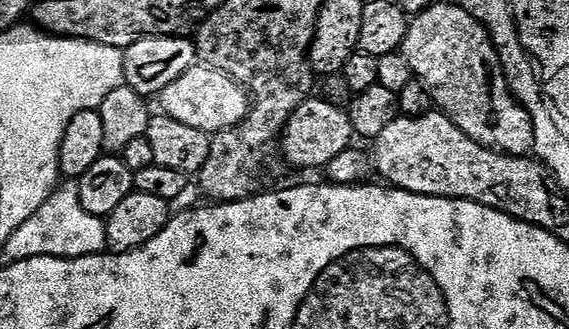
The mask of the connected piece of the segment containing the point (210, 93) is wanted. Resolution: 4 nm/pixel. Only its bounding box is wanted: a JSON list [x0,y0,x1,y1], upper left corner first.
[158,66,250,134]

